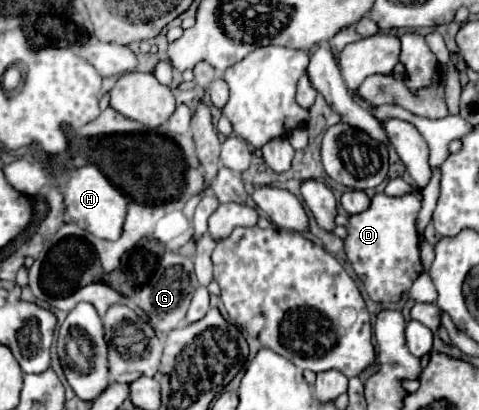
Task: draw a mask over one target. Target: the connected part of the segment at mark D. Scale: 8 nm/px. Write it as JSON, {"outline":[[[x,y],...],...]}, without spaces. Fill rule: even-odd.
{"outline":[[[377,193],[367,211],[349,217],[343,249],[353,271],[363,281],[365,291],[377,303],[397,303],[423,271],[419,259],[419,235],[415,229],[419,209],[421,201],[411,201],[411,193],[401,197]]]}

